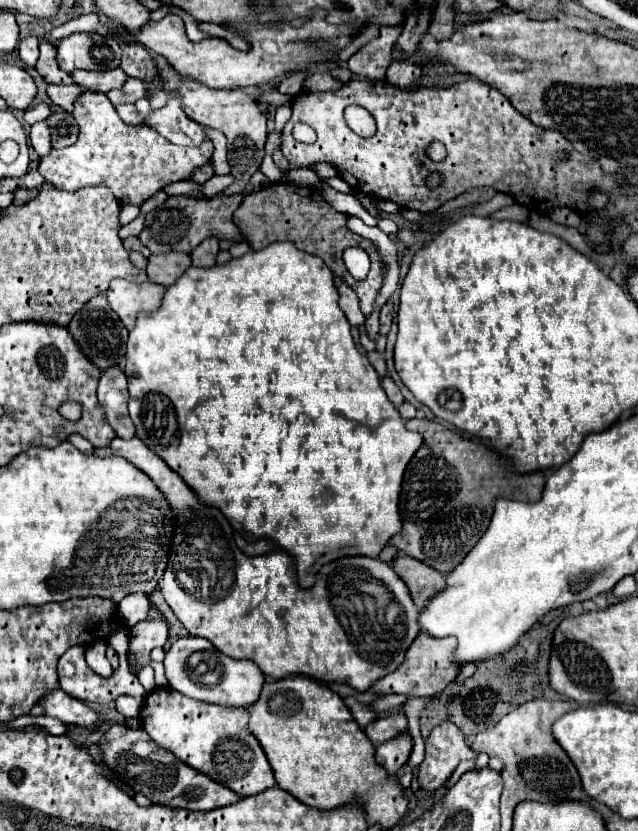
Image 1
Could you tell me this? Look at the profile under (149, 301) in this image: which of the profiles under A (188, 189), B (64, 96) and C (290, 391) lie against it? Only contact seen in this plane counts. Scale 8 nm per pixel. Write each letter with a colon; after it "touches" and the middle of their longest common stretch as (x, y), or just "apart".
A: apart
B: apart
C: touches (150, 311)

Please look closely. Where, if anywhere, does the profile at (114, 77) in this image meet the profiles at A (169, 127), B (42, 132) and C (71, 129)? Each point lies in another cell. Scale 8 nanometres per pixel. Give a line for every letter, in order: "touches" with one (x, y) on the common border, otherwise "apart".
A: apart
B: apart
C: apart

